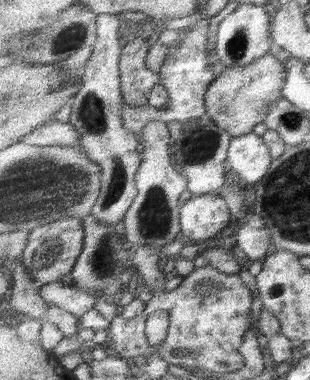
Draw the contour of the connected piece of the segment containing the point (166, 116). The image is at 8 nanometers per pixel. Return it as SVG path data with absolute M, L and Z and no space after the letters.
M209 18L193 24L192 32L189 32L179 45L169 47L159 41L153 44L153 51L149 51L149 67L153 67L153 71L162 70L162 83L169 90L170 98L168 104L163 107L153 105L133 107L125 99L122 115L125 125L141 136L141 139L145 128L154 121L173 123L177 120L186 123L207 117L207 94L222 71L222 66L213 66L209 57L209 25L211 25Z

